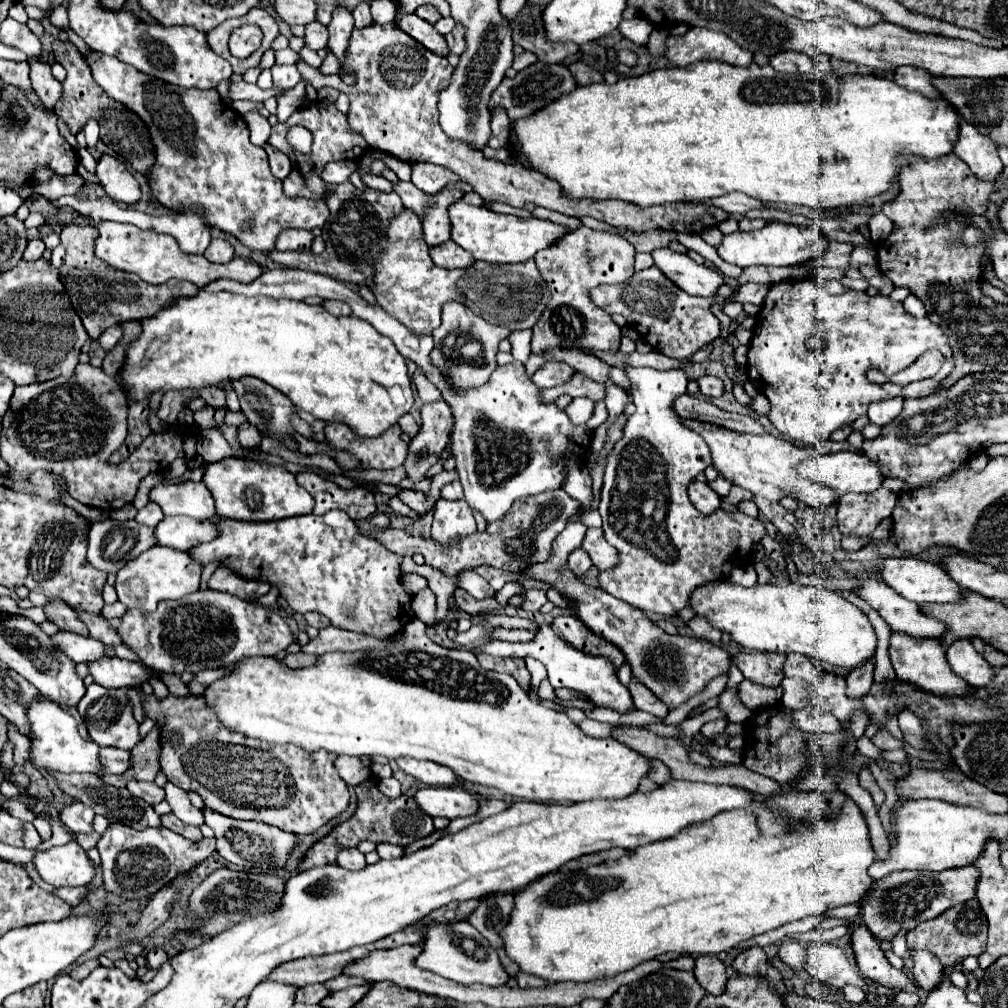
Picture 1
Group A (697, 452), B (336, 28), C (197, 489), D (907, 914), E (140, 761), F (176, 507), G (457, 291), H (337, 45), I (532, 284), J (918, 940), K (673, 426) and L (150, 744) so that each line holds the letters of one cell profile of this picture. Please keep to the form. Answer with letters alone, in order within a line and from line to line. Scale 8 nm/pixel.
A K
B H
C F
D
E L
G I
J

